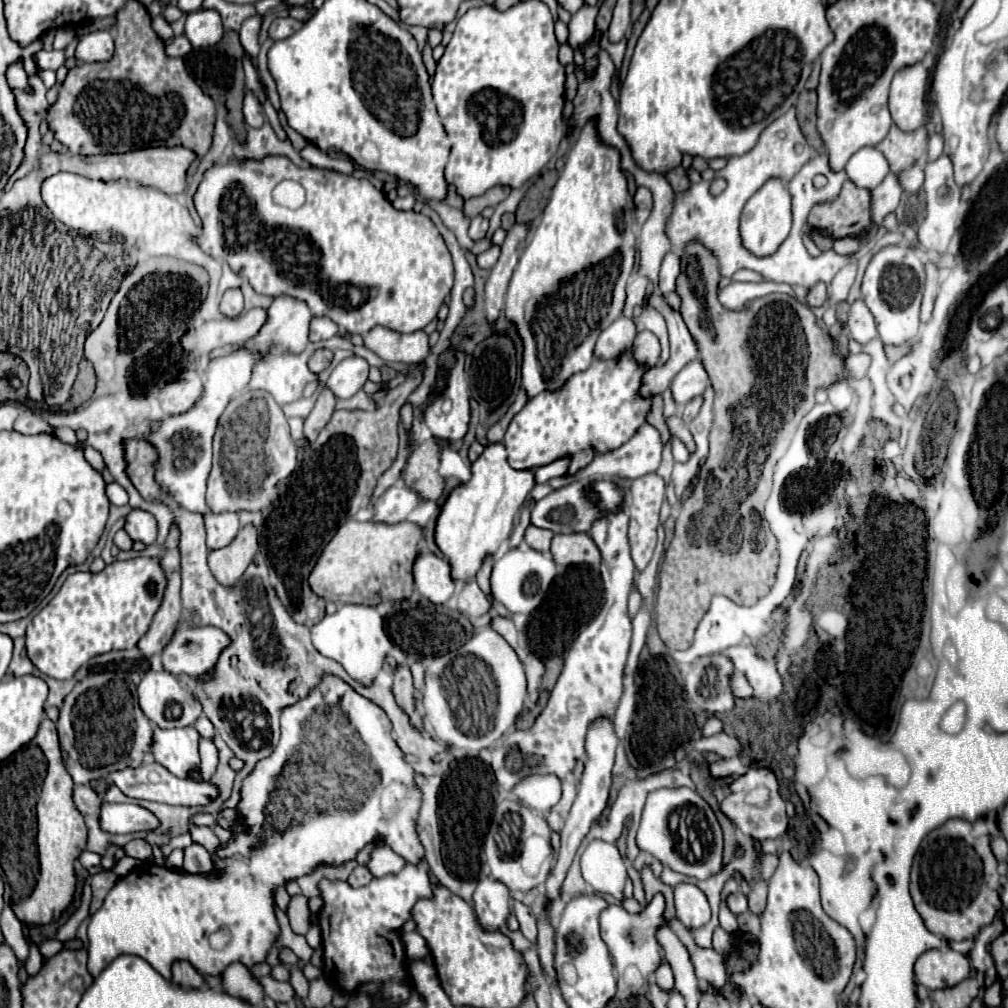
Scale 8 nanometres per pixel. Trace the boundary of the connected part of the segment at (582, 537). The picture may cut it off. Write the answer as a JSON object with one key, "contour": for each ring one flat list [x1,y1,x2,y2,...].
{"contour":[[587,533,555,535,551,543,551,553,559,565,599,565,601,555,597,545]]}

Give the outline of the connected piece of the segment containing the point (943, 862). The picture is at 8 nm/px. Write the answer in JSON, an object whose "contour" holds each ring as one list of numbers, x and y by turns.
{"contour":[[949,819,941,827,933,829,921,843,913,867,911,867,911,897,915,909,919,911,925,927,937,937,945,937,949,941,963,941,975,937,975,933,989,925,995,913,1001,907,999,901,999,873,997,859,991,853,989,837,973,837,969,829,969,821,965,819]]}

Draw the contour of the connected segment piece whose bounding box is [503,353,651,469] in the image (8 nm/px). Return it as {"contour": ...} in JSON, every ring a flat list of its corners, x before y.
{"contour":[[629,353,609,361,593,359,587,371,573,375,559,391,543,391,531,401,527,401,527,405,513,417,503,439,503,443,509,449,509,465,515,469,535,469,559,457,575,455,585,447,593,447,597,453,621,447,645,423,645,415,649,413,651,407,651,399,637,397,641,375,643,375,643,367]]}

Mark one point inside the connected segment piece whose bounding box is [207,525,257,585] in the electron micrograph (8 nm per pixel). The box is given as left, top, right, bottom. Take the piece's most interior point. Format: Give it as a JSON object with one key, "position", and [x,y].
{"position":[228,564]}

